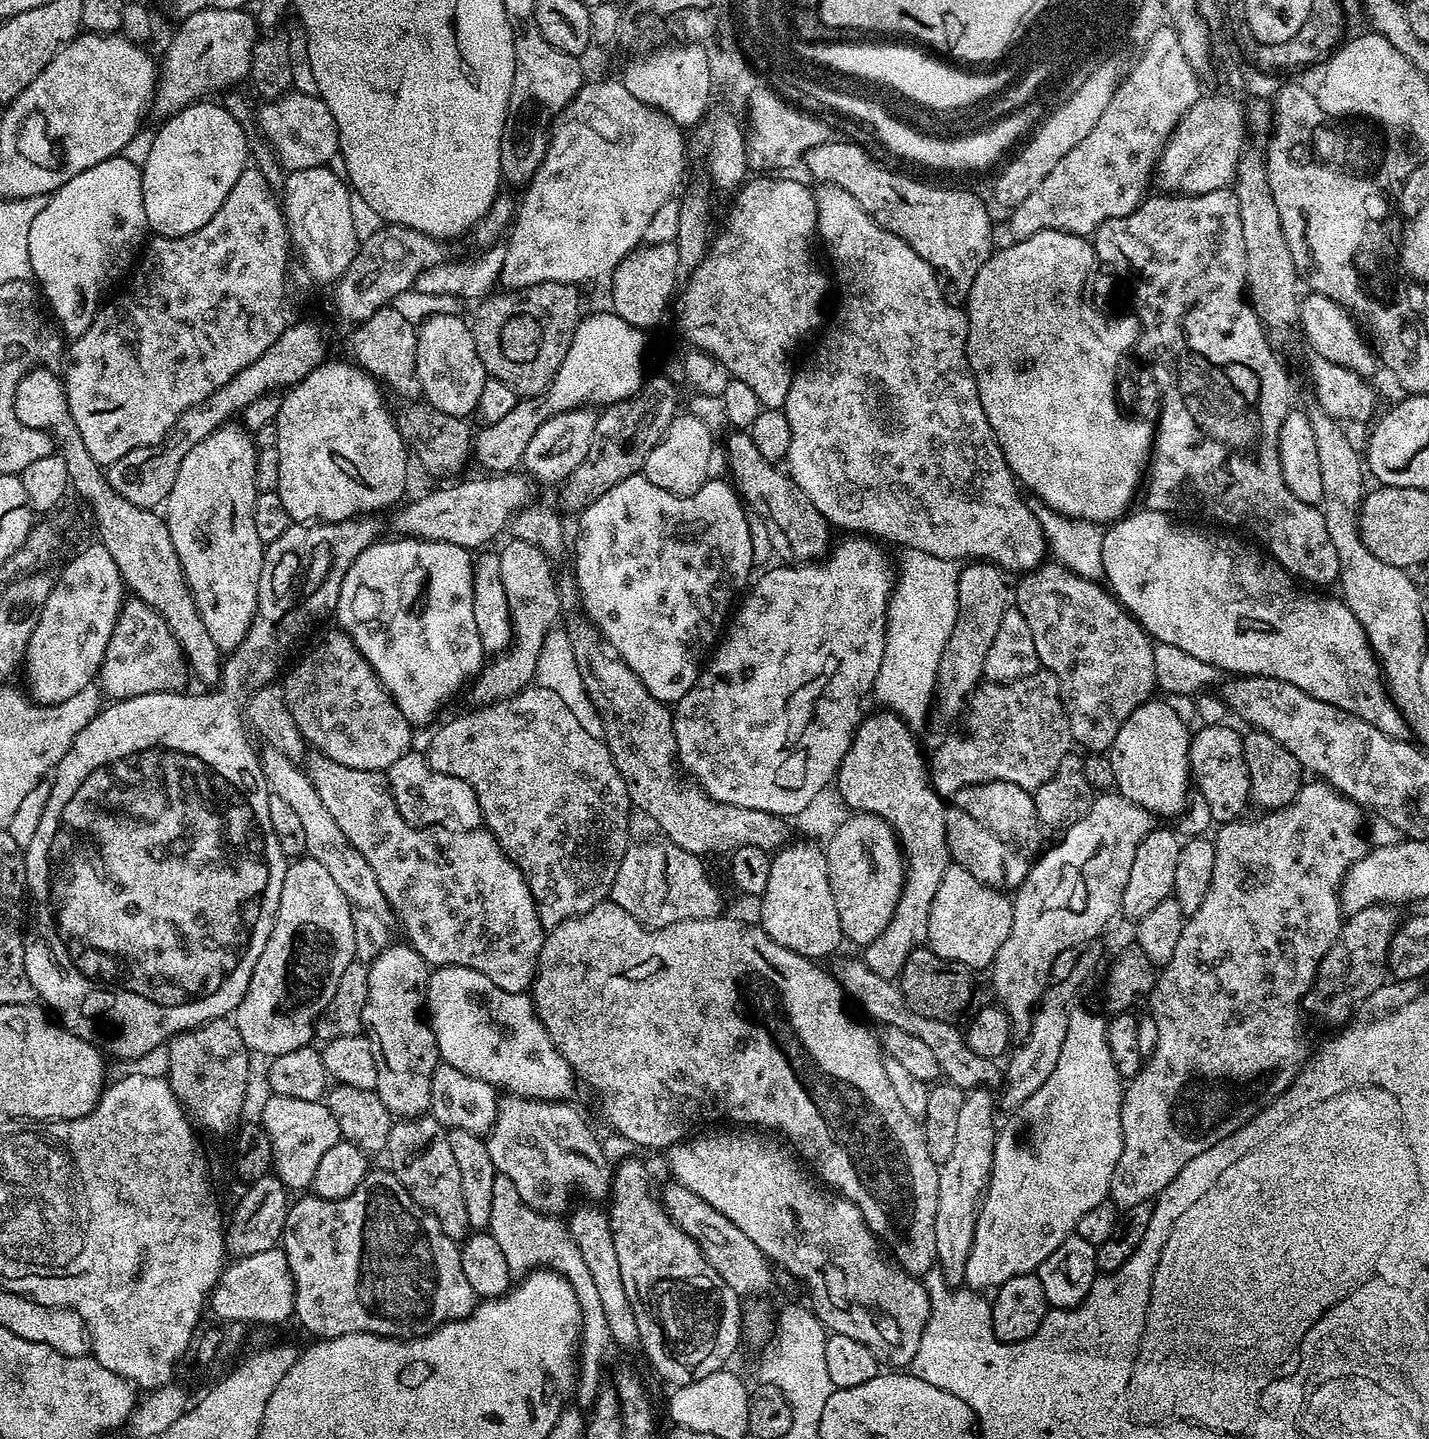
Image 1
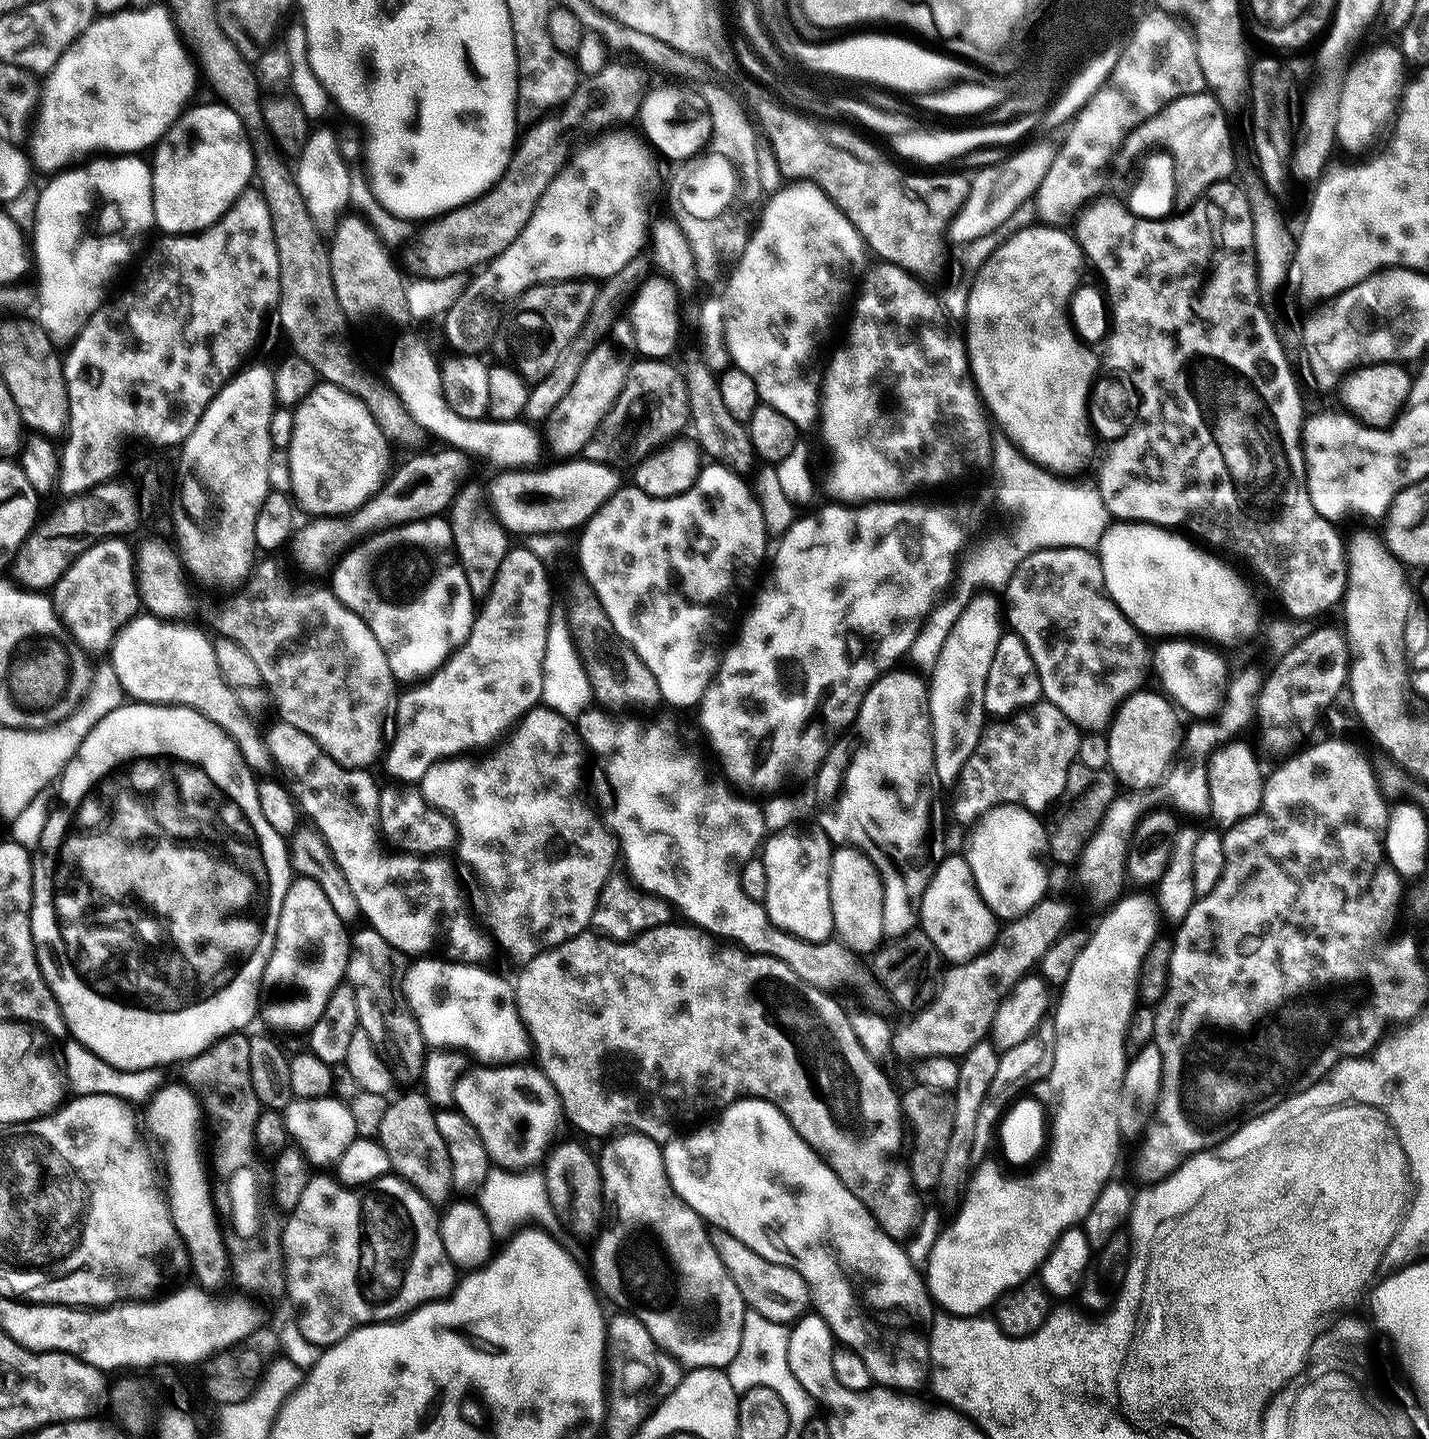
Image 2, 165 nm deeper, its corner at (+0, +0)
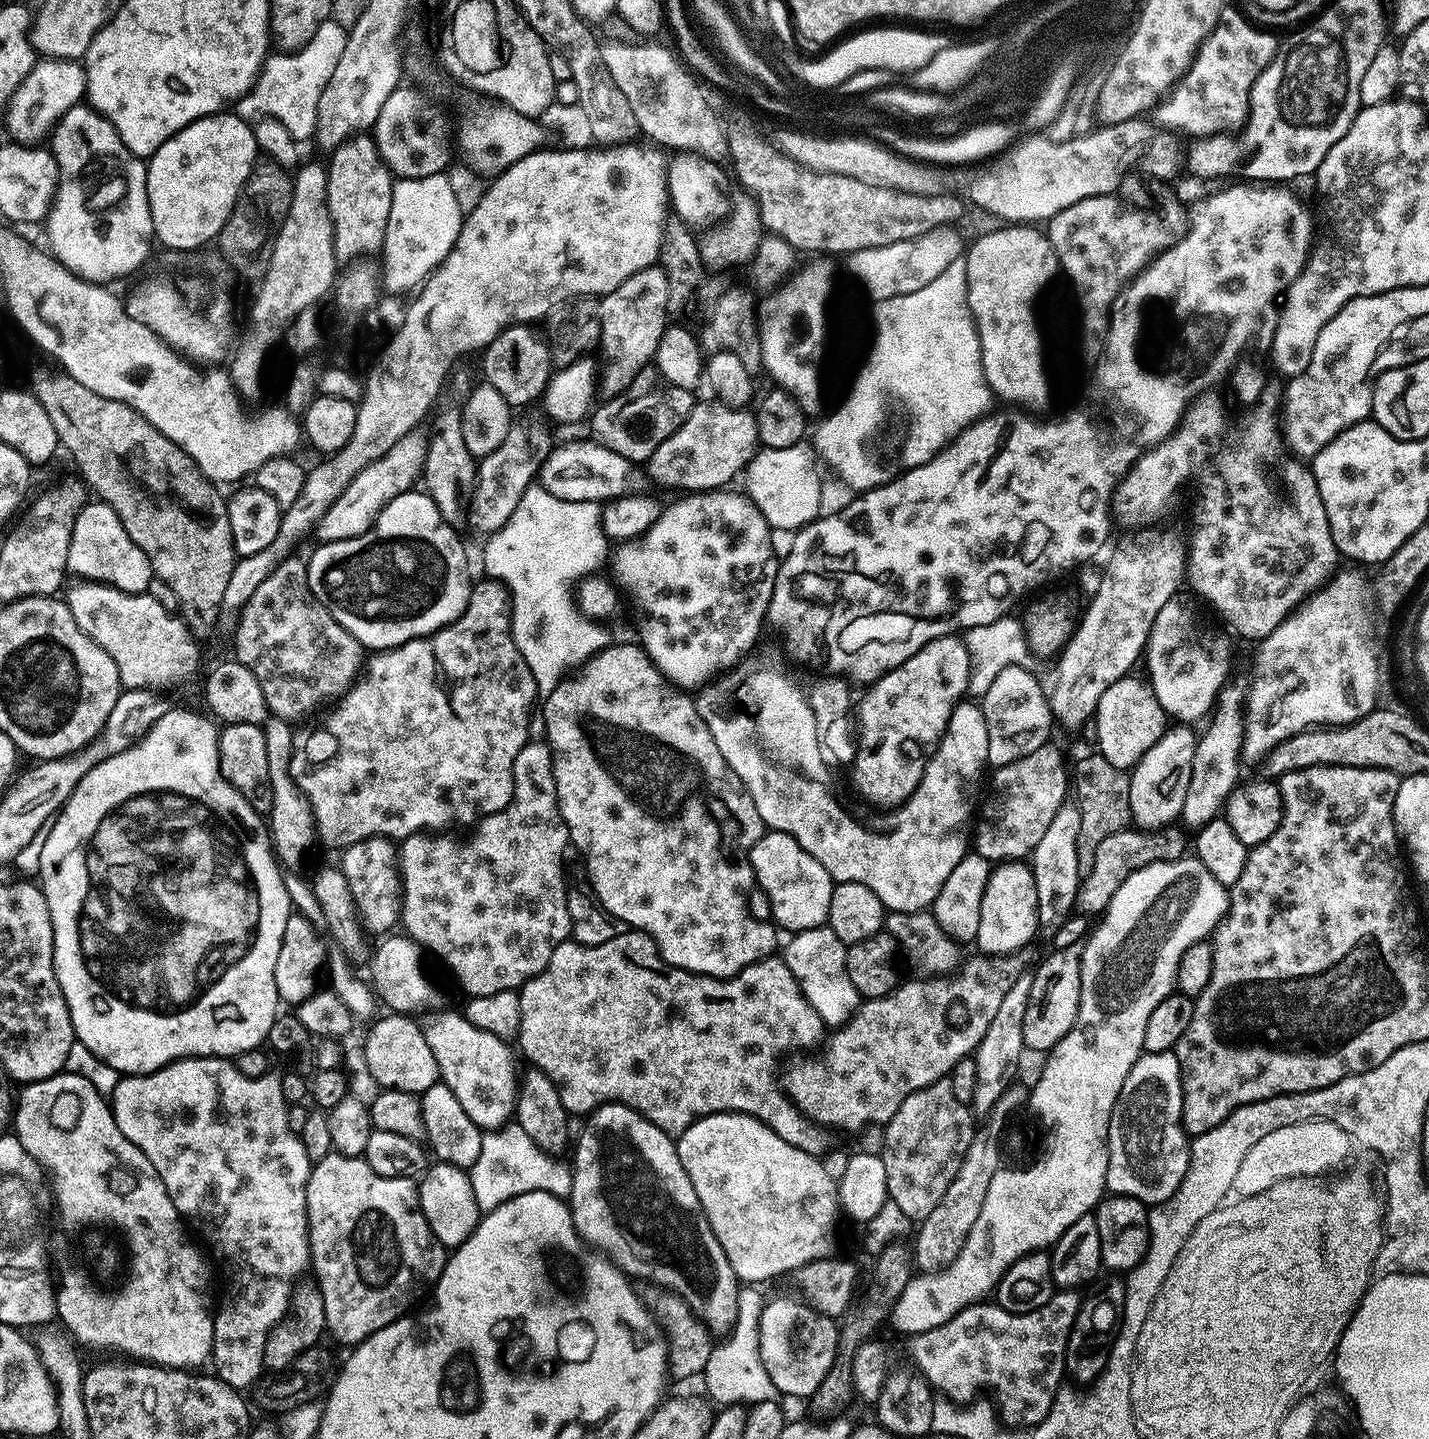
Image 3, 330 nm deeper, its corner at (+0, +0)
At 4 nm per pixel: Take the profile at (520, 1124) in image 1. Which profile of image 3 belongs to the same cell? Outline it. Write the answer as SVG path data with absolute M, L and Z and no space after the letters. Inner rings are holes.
M459 1011L436 1020L432 1025L424 1028L426 1042L430 1042L430 1051L438 1062L440 1080L450 1090L454 1090L454 1098L462 1105L462 1110L470 1114L470 1118L482 1130L499 1130L513 1119L516 1110L516 1096L518 1093L518 1071L516 1060L512 1057L509 1041L499 1040L494 1034L486 1034L478 1030Z

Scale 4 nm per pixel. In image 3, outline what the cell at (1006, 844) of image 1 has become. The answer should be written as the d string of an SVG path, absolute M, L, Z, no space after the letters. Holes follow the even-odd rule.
M1000 862L988 875L986 890L982 894L982 914L978 918L978 934L974 941L981 953L989 956L1007 956L1019 953L1036 936L1040 924L1038 890L1035 888L1034 874L1031 867L1024 862Z

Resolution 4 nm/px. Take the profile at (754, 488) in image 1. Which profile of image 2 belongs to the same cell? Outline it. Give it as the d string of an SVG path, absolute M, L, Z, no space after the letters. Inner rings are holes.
M693 346L685 352L682 362L680 361L680 369L687 384L690 424L703 455L713 461L728 465L733 472L747 473L748 463L754 460L752 440L748 436L748 430L743 421L734 418L730 414L730 410L726 409L726 404L722 399L719 377L717 373L706 366L699 347Z

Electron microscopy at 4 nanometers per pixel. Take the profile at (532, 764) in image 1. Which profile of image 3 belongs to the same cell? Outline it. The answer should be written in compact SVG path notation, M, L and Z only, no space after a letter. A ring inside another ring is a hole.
M529 742L514 761L514 794L512 800L501 812L490 812L483 817L484 821L476 828L476 833L465 844L452 844L441 852L431 852L428 849L427 835L417 834L406 836L399 841L399 865L402 881L402 907L400 919L402 928L411 936L417 944L428 948L452 971L452 976L468 991L469 997L485 996L486 994L498 994L502 990L518 990L530 978L534 978L550 962L550 954L572 935L572 923L570 922L570 910L568 909L569 885L564 884L564 851L569 851L568 827L560 813L558 798L556 797L556 783L554 782L554 770L552 769L552 749L547 743Z

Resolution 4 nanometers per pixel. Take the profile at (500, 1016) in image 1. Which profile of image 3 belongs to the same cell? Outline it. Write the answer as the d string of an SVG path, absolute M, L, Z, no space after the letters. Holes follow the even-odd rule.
M388 934L383 937L380 945L375 945L367 965L368 972L372 975L370 987L376 993L379 1003L384 1004L385 1009L396 1014L417 1014L432 1008L440 1000L440 992L428 981L424 973L424 964L420 961L421 945L417 944L407 934Z

